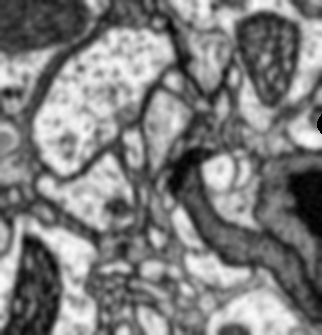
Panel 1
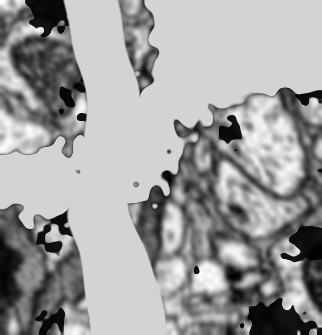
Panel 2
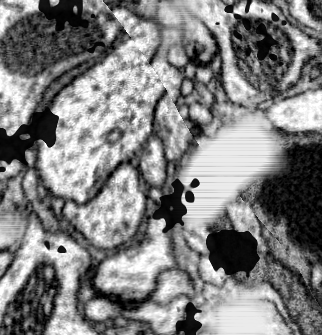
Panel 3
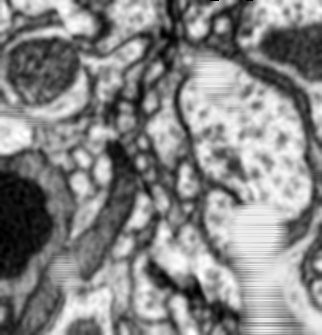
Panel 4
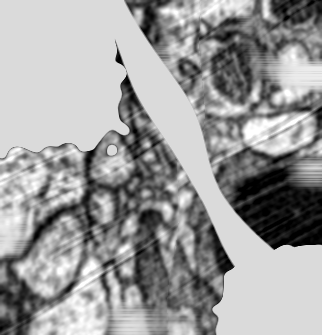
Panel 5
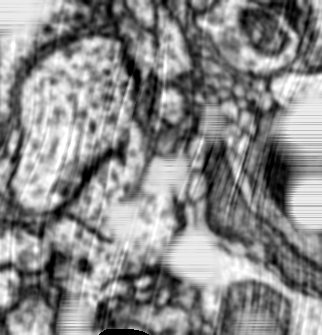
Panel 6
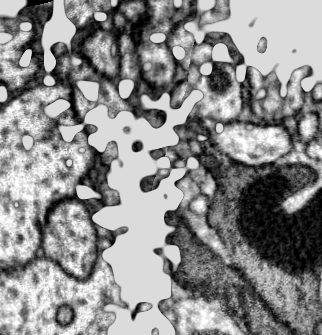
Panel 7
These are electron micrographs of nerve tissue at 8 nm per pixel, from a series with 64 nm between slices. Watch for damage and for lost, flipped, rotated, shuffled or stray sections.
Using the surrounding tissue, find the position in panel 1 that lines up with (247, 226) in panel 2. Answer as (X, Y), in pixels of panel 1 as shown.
(113, 221)

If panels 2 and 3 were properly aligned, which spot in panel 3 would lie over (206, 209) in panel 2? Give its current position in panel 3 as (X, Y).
(158, 224)

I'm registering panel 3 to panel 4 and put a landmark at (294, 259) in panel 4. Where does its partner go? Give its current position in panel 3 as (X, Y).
(36, 239)

